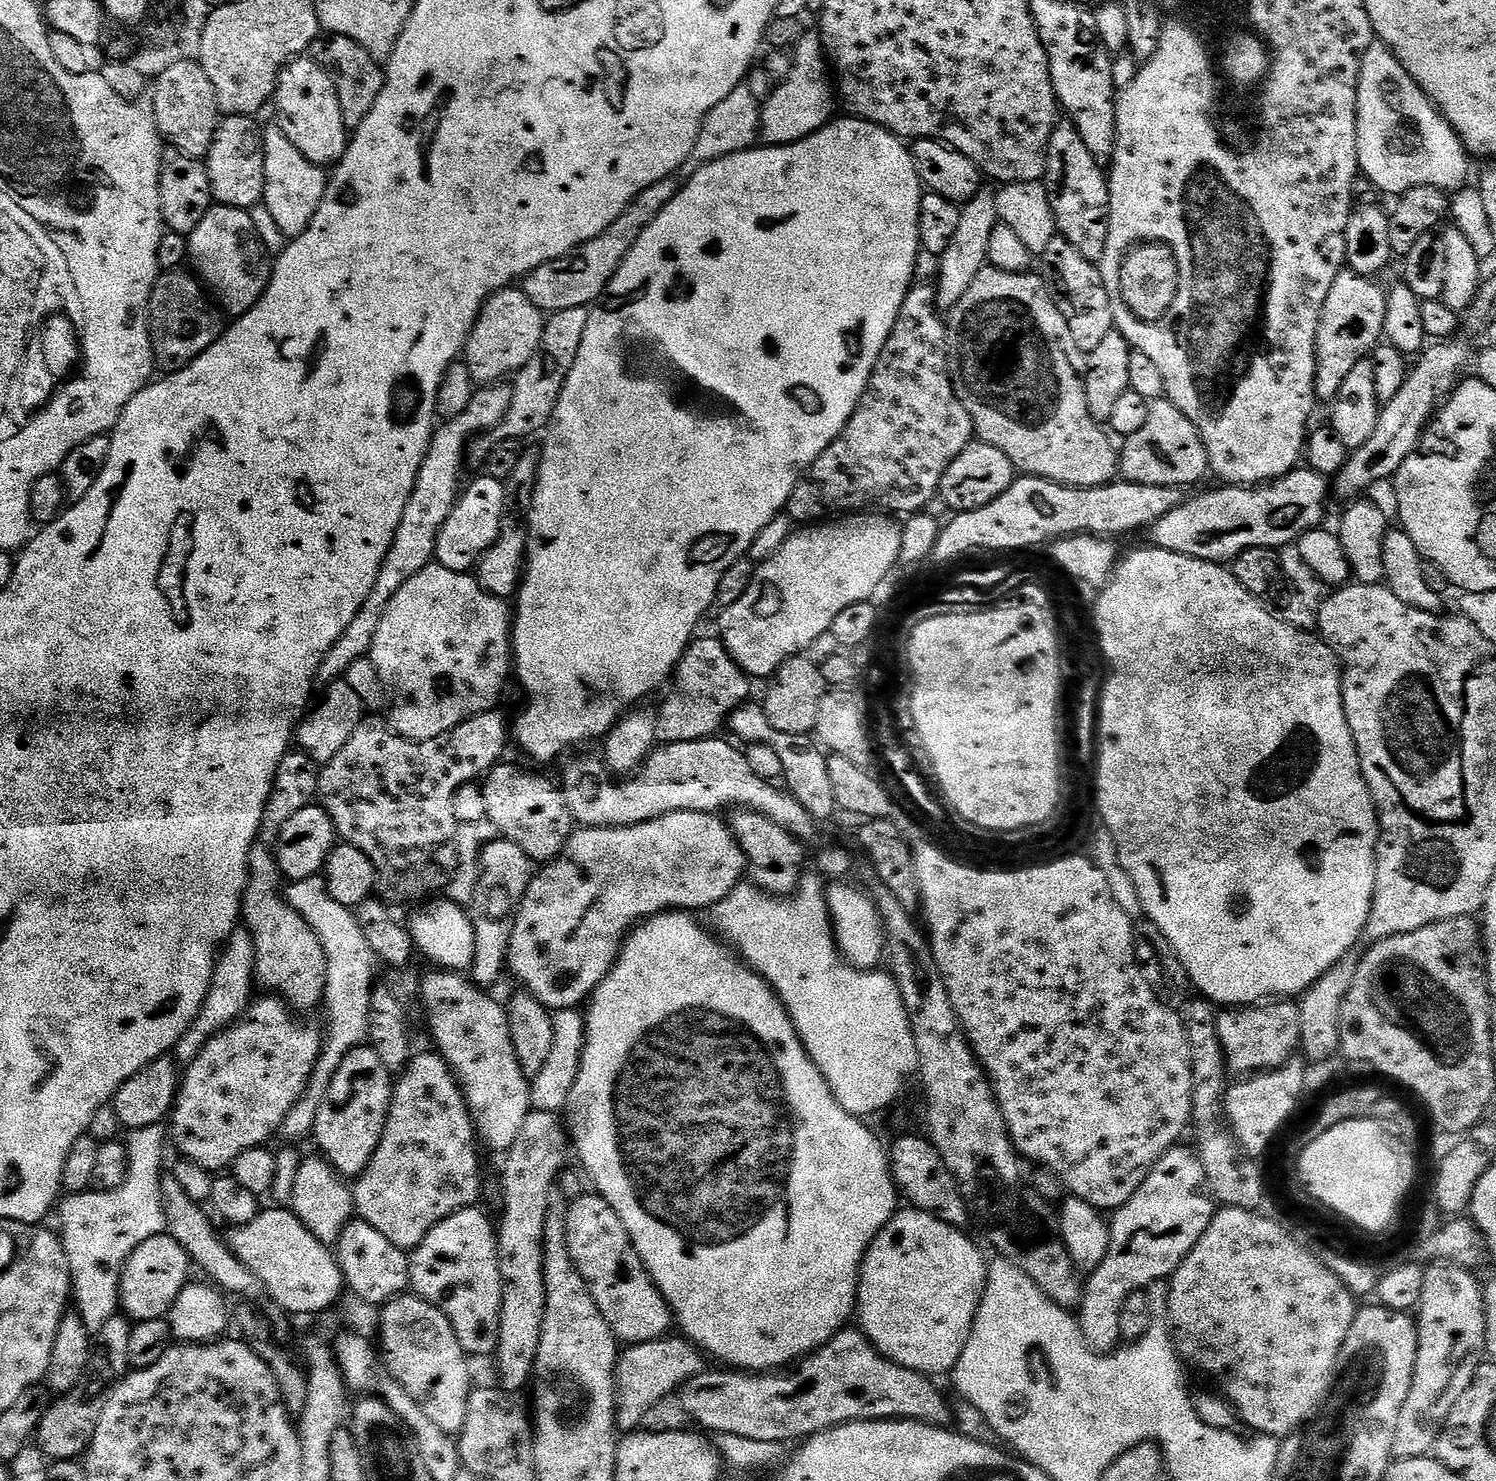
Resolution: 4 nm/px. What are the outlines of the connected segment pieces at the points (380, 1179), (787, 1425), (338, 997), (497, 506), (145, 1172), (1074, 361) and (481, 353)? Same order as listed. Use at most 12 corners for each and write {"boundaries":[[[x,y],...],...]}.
{"boundaries":[[[432,1050],[395,1081],[355,1215],[417,1248],[480,1196],[464,1093]],[[848,1326],[794,1366],[680,1385],[705,1433],[803,1442],[852,1420],[944,1426],[931,1375]],[[323,877],[284,897],[318,934],[328,981],[325,1057],[368,1039],[378,959]],[[467,481],[435,563],[471,573],[506,519],[506,484]],[[165,1129],[127,1136],[118,1190],[68,1194],[58,1235],[92,1334],[120,1270],[165,1231]],[[985,266],[947,313],[975,435],[1017,473],[1118,476],[1044,277]],[[523,287],[481,306],[462,360],[480,386],[540,351],[545,313]]]}

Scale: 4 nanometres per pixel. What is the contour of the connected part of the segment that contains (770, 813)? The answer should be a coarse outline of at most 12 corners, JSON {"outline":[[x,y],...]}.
{"outline":[[720,739],[659,745],[631,778],[564,768],[573,821],[761,812],[801,842],[818,822]]}

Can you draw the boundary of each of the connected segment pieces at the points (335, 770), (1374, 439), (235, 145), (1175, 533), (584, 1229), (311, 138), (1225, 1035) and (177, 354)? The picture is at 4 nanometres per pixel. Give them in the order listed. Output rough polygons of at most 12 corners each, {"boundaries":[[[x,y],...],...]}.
{"boundaries":[[[368,718],[315,799],[385,904],[457,879],[454,794],[501,763],[510,724],[429,740]],[[1425,347],[1334,492],[1352,502],[1391,481],[1420,447],[1474,351]],[[225,115],[206,157],[217,205],[263,201],[266,153],[252,116]],[[1297,466],[1185,499],[1162,550],[1227,565],[1325,523],[1329,477]],[[600,1195],[566,1242],[617,1341],[660,1340],[672,1309]],[[310,58],[280,70],[280,128],[305,160],[348,149],[332,73]],[[1299,1005],[1223,1009],[1231,1075],[1285,1066],[1301,1045]],[[161,271],[148,299],[152,359],[185,368],[222,334],[191,271]]]}

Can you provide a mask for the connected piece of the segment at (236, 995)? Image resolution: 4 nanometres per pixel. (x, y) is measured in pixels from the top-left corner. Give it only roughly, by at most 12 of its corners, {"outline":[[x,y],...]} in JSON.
{"outline":[[252,936],[223,945],[198,1018],[174,1049],[181,1065],[232,1027],[254,999]]}

